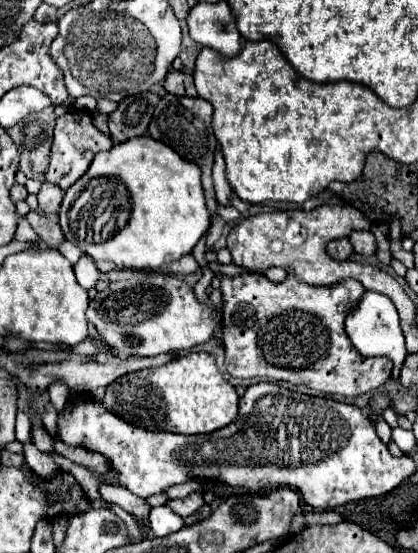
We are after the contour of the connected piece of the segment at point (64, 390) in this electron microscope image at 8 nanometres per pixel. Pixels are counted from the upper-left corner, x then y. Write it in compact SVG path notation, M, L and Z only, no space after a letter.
M53 382L53 386L47 388L47 392L49 392L51 404L55 406L55 410L61 412L63 406L65 406L65 402L67 402L67 396L69 396L69 392L71 392L69 386L67 386L65 382Z

